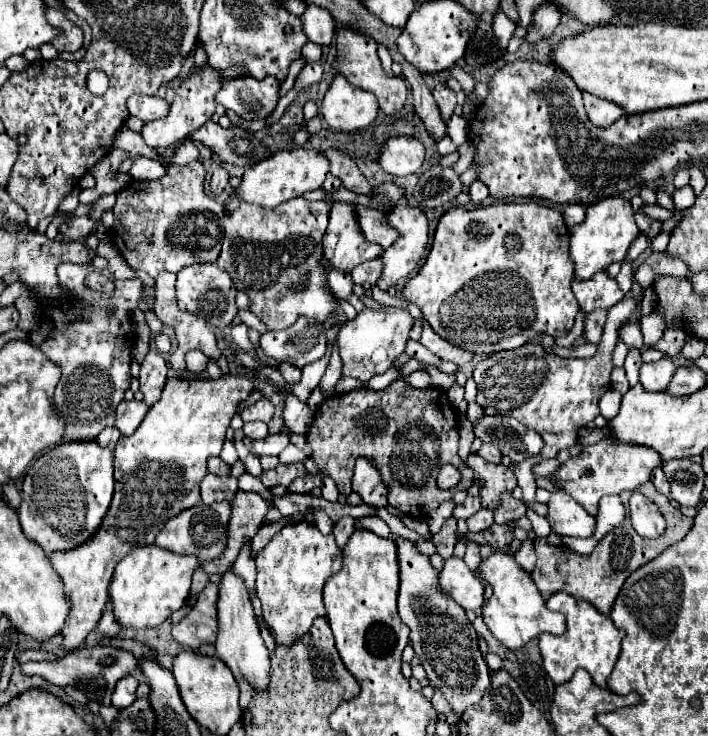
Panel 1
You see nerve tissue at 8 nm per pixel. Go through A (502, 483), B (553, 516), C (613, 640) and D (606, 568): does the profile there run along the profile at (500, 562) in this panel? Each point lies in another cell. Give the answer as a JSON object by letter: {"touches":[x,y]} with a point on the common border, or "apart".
{"A":"apart","B":"apart","C":{"touches":[565,621]},"D":{"touches":[537,586]}}

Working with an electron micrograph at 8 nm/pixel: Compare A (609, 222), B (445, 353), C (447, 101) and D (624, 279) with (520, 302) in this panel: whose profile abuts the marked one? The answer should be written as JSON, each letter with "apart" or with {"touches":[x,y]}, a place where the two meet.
{"A":{"touches":[569,254]},"B":{"touches":[446,339]},"C":"apart","D":"apart"}

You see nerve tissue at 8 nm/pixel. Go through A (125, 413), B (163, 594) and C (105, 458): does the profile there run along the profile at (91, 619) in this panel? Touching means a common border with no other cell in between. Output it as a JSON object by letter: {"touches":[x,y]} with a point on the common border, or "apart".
{"A":{"touches":[139,425]},"B":{"touches":[119,561]},"C":{"touches":[105,514]}}

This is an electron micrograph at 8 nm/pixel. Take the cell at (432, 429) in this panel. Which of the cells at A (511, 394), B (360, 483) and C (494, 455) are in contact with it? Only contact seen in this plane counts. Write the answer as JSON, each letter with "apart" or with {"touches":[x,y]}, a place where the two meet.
{"A":"apart","B":{"touches":[378,472]},"C":"apart"}

